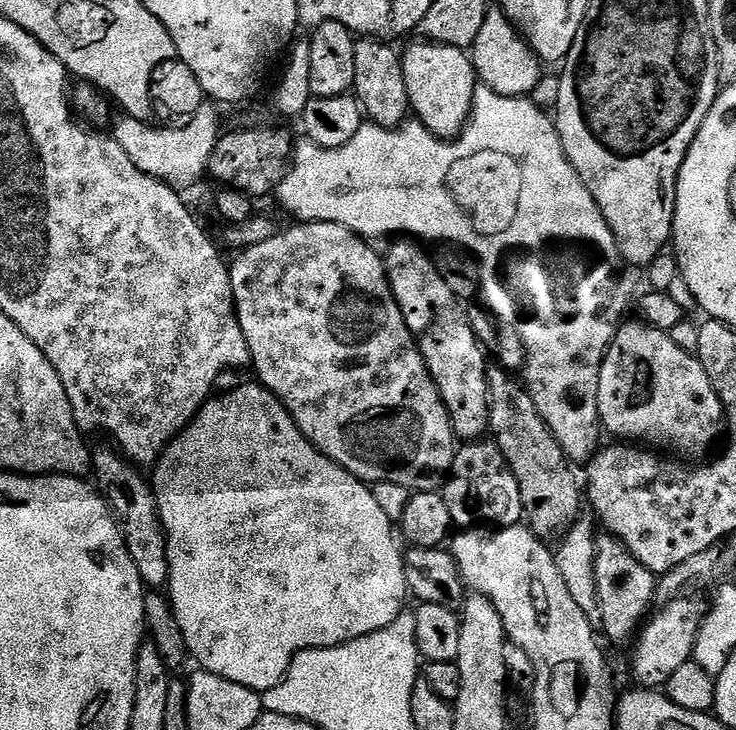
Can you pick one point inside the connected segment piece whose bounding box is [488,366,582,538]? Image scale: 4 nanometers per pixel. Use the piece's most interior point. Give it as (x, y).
(551, 495)

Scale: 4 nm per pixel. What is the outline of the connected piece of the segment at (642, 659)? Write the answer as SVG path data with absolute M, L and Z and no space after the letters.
M685 594L678 600L667 601L663 605L664 612L657 611L643 625L642 633L639 635L640 642L636 646L636 657L632 660L632 676L637 680L639 687L644 690L660 690L670 682L670 674L674 670L679 670L681 666L686 666L686 662L692 659L692 651L698 638L698 630L704 621L706 604L700 600L691 600L691 595Z

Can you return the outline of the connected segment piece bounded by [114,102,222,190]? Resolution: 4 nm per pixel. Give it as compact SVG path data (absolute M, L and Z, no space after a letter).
M206 102L187 122L181 123L184 124L181 128L152 128L149 132L140 132L141 125L135 120L120 118L114 139L122 150L126 150L130 162L134 162L138 170L177 190L192 188L208 176L210 154L214 154L214 146L222 135L220 116L215 107L215 103Z

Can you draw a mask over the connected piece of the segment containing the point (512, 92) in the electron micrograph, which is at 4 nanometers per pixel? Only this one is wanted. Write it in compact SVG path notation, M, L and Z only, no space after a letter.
M498 6L489 7L486 22L482 22L482 30L478 30L478 38L474 38L470 55L477 81L483 87L494 90L494 94L528 98L540 84L542 62L534 54L527 40L510 22L508 15Z

